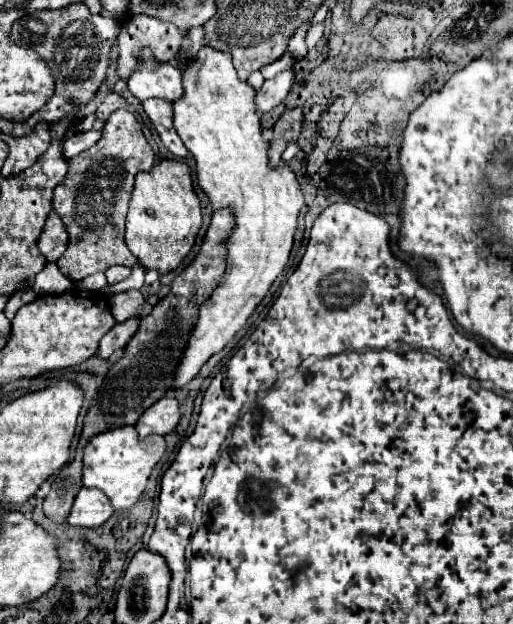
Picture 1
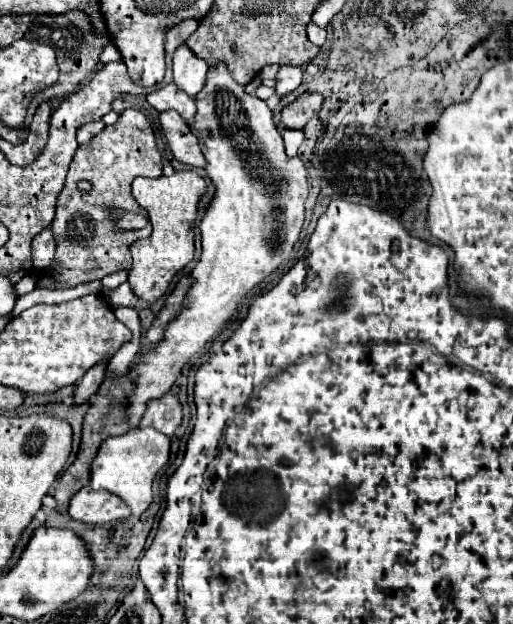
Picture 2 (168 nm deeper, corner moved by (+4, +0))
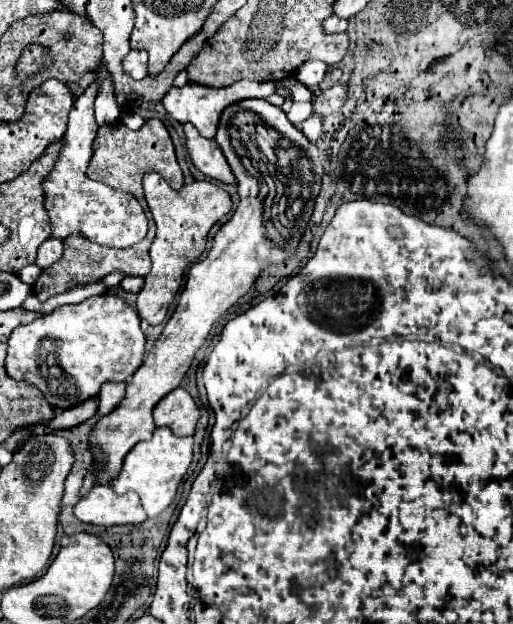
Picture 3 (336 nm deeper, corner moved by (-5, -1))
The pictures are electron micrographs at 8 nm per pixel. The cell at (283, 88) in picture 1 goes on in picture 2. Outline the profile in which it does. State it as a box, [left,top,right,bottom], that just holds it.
[276,65,302,97]

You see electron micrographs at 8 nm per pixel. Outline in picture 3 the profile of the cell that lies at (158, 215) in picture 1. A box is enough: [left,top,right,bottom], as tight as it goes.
[137,172,231,326]

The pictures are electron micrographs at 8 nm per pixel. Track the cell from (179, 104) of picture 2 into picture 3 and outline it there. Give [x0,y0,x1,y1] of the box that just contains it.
[163,80,277,138]

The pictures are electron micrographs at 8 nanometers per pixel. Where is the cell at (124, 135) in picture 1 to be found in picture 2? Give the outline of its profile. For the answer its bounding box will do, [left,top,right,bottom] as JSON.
[38,109,162,289]

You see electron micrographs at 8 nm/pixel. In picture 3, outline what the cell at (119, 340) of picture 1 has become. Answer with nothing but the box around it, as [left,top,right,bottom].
[49,402,97,430]

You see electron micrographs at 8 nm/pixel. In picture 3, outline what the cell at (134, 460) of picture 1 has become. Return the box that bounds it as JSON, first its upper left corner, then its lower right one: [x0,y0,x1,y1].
[111,428,193,518]

